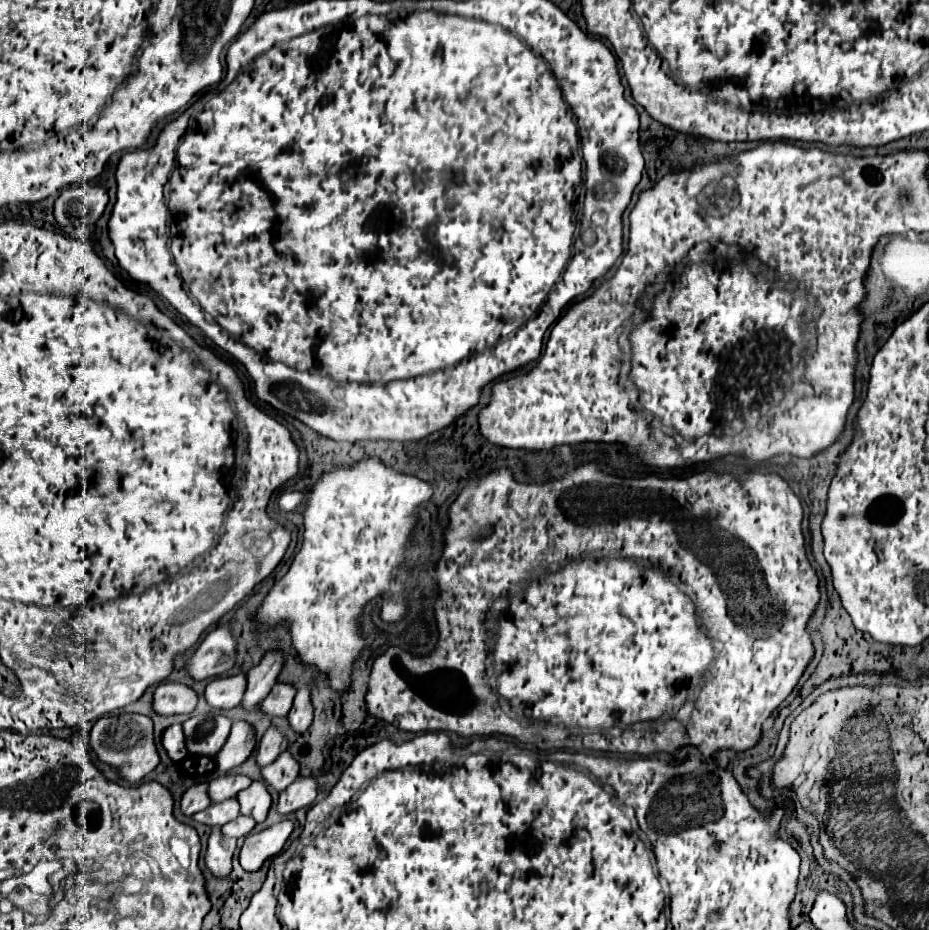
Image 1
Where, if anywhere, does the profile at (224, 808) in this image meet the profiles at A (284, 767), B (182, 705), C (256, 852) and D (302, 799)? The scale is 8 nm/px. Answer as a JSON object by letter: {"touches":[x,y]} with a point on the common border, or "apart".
{"A":"apart","B":"apart","C":"apart","D":"apart"}

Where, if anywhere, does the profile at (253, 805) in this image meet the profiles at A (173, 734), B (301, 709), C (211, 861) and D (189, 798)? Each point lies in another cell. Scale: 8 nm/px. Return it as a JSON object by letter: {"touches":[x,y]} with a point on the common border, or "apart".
{"A":"apart","B":"apart","C":"apart","D":"apart"}

